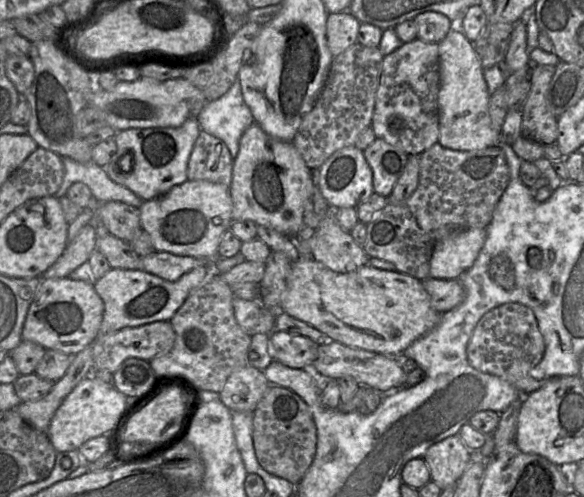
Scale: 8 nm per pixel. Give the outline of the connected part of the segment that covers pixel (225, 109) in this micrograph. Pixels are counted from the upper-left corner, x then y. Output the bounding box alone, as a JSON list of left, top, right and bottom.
[197,79,255,159]

